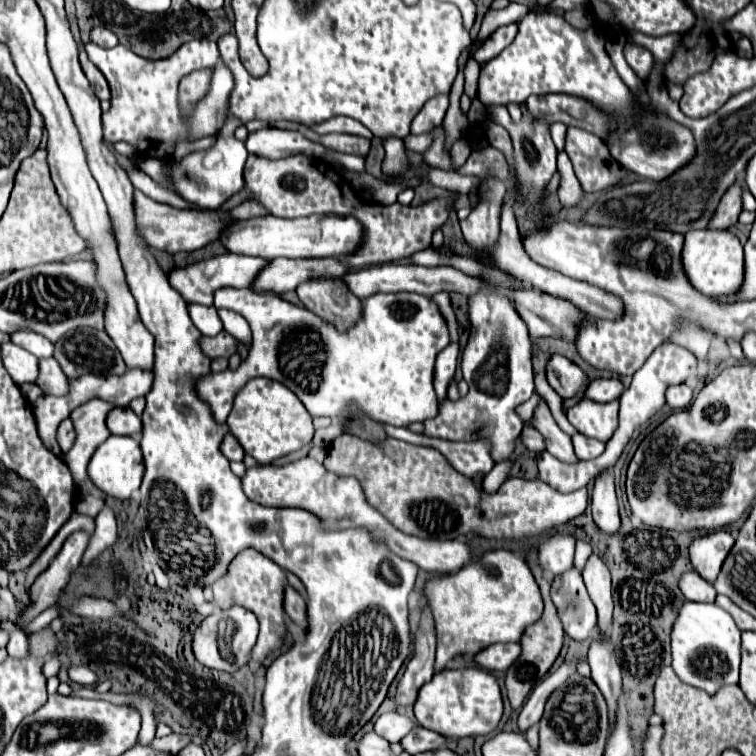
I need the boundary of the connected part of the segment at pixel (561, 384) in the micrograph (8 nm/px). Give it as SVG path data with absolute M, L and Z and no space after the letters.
M551 355L549 357L547 381L563 399L575 397L581 391L585 379L587 379L587 375L567 357L563 357L563 355Z

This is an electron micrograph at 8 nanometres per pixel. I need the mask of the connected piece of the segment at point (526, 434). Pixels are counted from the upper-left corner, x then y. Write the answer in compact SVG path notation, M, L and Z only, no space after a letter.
M524 425L521 431L521 441L523 445L529 449L529 451L545 451L545 443L543 443L543 437L537 433L537 429Z

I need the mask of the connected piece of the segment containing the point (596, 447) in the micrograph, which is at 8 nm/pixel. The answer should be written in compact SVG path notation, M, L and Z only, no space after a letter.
M575 433L571 437L571 441L573 441L575 455L579 459L595 459L595 457L599 457L605 451L605 443L595 441L595 439L589 439L589 437L581 435L581 433Z

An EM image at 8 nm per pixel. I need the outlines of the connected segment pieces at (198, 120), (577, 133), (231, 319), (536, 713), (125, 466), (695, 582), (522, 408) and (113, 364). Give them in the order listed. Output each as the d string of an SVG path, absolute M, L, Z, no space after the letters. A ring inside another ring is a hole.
M195 39L181 45L179 51L165 57L163 61L147 61L135 55L131 49L117 45L113 49L103 49L95 43L87 43L85 51L89 59L99 67L111 87L111 109L103 113L103 133L107 143L125 141L139 149L139 155L159 157L167 163L179 141L197 141L207 135L217 135L227 117L227 101L233 89L231 71L223 65L215 41ZM209 69L213 71L209 91L203 101L195 105L191 113L183 113L177 99L177 89L181 77L191 71Z
M567 127L565 153L569 155L585 193L609 189L621 183L629 173L609 155L607 145L597 135L579 127Z
M219 309L217 315L219 315L219 319L221 319L221 323L223 323L223 329L225 329L227 333L231 333L231 335L237 337L239 341L251 345L251 331L249 331L249 325L247 325L247 321L245 321L243 317L239 317L237 313L227 311L227 309Z
M573 659L569 663L563 663L555 673L551 673L549 677L545 677L529 695L527 703L523 705L519 717L517 717L517 727L519 727L519 733L525 733L531 725L535 725L541 715L543 715L543 707L545 707L545 701L547 697L551 695L551 691L555 691L557 687L561 687L567 677L577 669L577 663L579 659Z
M111 435L107 441L103 441L93 453L87 467L87 473L93 485L101 489L105 495L115 499L129 499L139 489L143 471L145 467L143 467L143 455L141 455L139 443L131 437L119 437L119 435Z
M695 571L683 573L683 577L679 579L679 589L685 595L685 599L689 599L689 601L713 603L715 595L717 595L713 585L709 581L705 581L703 577L699 577Z
M535 392L528 401L521 403L521 405L515 409L515 413L521 417L521 421L523 421L523 423L527 423L527 421L532 418L533 411L539 403L540 396Z
M79 327L79 329L69 331L63 337L59 337L59 341L55 341L53 357L59 361L63 373L69 379L75 379L75 377L85 375L85 373L123 375L127 371L125 361L119 355L119 351L115 349L115 343L111 341L111 337L105 331L97 331L97 329L89 329L89 327Z

